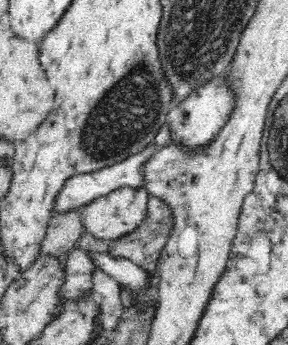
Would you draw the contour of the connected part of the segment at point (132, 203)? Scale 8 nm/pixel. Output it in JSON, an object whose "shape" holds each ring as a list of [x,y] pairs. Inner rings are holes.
{"shape":[[[121,187],[108,195],[99,197],[83,209],[83,220],[87,231],[96,238],[108,242],[123,238],[148,219],[149,197],[151,193],[144,188]]]}

